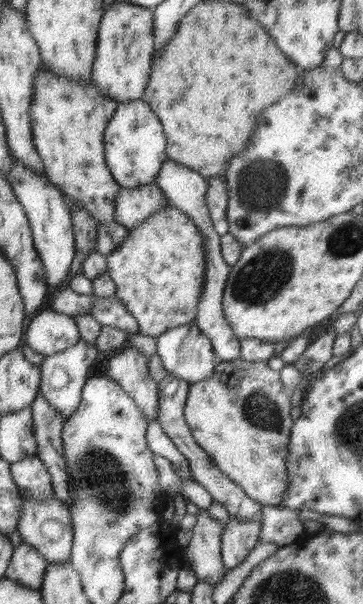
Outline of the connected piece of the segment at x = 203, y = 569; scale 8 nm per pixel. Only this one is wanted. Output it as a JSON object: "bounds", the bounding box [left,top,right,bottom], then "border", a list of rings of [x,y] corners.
{"bounds":[184,509,226,583],"border":[[[199,509],[192,537],[184,548],[184,568],[192,568],[198,581],[216,583],[226,575],[221,559],[222,521]]]}

